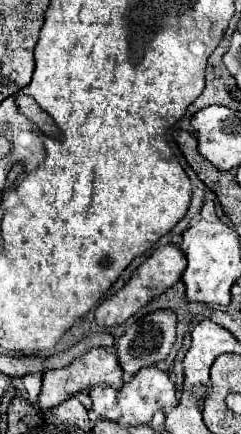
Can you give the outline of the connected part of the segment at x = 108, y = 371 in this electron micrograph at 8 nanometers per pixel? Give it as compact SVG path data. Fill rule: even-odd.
M102 346L90 348L82 358L74 360L66 368L44 372L42 392L38 396L38 406L42 410L54 408L58 404L62 404L68 396L74 396L74 394L78 394L82 390L88 390L88 388L94 388L94 386L100 386L100 384L108 384L112 388L122 388L122 384L124 384L122 376L124 376L124 372L122 372L122 366L120 366L120 362L118 362L114 352L110 352L108 348L102 348Z

